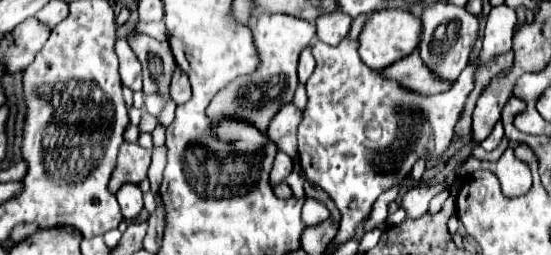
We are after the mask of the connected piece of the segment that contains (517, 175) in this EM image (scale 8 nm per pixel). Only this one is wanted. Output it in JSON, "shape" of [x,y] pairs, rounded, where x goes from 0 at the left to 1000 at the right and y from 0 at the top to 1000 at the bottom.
{"shape":[[[922,580],[904,635],[871,635],[871,627],[853,612],[835,651],[831,682],[849,690],[864,667],[893,667],[907,698],[911,745],[915,745],[918,769],[947,769],[966,729],[966,690],[951,675],[951,643],[944,627],[936,627],[929,580]]]}

